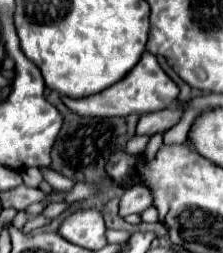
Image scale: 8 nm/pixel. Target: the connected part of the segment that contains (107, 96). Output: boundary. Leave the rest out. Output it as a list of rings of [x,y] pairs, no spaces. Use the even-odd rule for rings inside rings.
[[[145,52],[141,56],[137,68],[127,72],[127,76],[123,80],[119,80],[117,84],[113,84],[111,88],[105,88],[103,92],[97,92],[97,94],[87,96],[87,98],[61,96],[61,100],[77,116],[109,118],[109,116],[129,116],[133,112],[135,114],[157,112],[157,110],[163,110],[163,108],[169,108],[171,104],[175,104],[177,96],[179,96],[179,88],[175,86],[175,82],[163,72],[163,68],[159,66],[157,58],[151,52]]]

